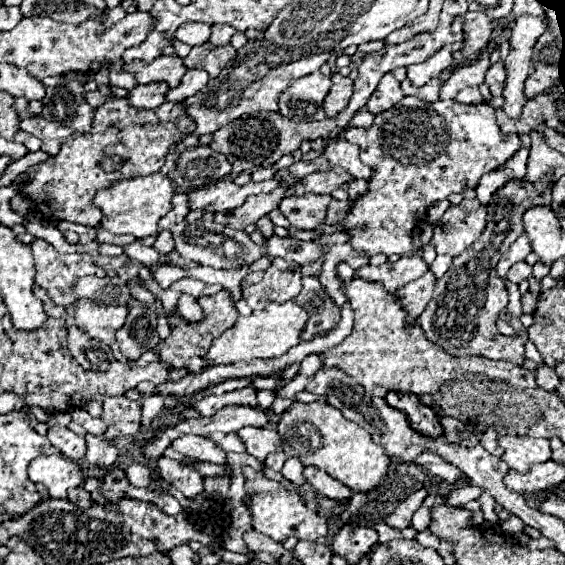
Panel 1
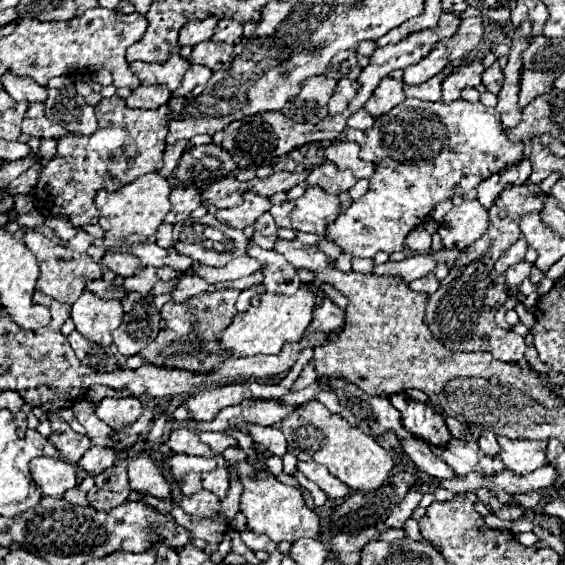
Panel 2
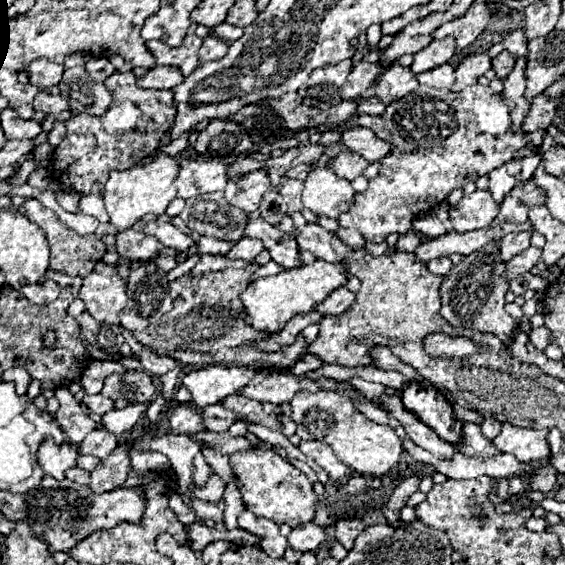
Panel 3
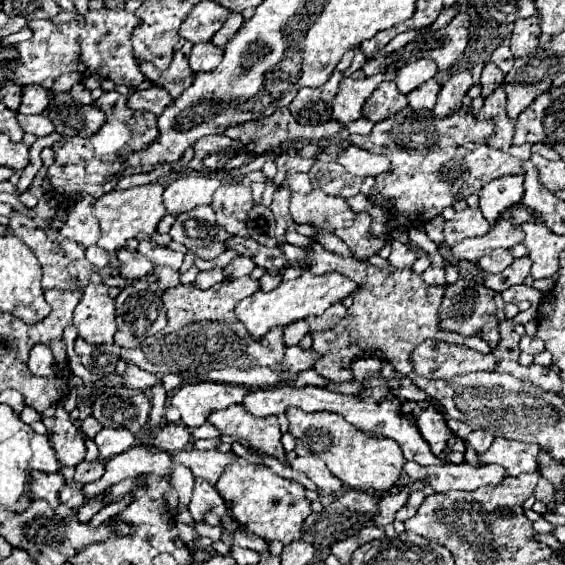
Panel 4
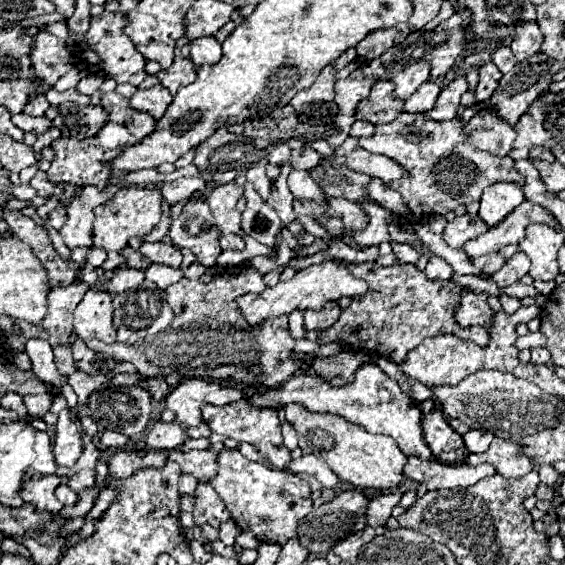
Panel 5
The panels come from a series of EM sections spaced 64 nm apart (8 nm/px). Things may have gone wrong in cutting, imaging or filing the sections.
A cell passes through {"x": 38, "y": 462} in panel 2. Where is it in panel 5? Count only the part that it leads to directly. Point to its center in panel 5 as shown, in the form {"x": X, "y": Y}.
{"x": 40, "y": 490}

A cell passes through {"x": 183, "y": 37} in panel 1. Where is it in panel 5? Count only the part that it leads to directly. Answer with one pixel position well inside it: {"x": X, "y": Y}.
{"x": 205, "y": 17}

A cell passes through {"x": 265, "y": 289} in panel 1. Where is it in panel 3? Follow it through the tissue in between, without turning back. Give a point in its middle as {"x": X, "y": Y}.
{"x": 284, "y": 250}

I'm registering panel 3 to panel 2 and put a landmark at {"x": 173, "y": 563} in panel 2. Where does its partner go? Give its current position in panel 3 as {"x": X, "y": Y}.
{"x": 176, "y": 543}

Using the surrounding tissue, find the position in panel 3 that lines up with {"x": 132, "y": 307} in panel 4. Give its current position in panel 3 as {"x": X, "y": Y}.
{"x": 140, "y": 286}

